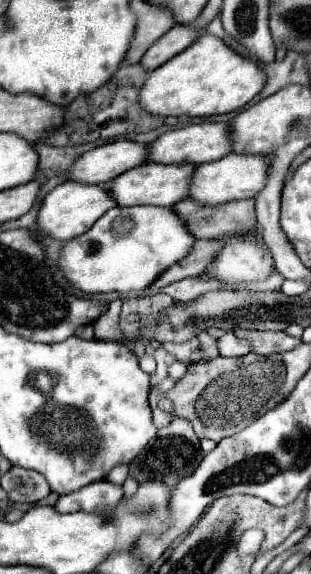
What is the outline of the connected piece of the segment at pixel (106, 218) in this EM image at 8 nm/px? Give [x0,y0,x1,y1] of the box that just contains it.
[58,206,196,294]

